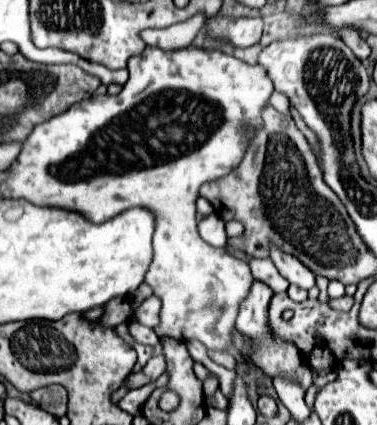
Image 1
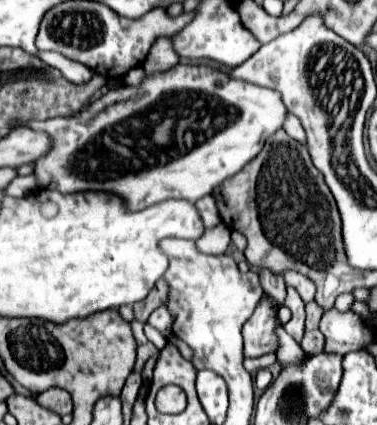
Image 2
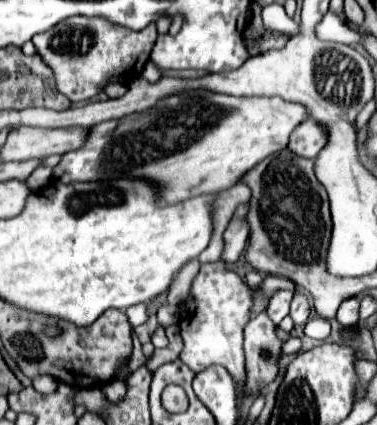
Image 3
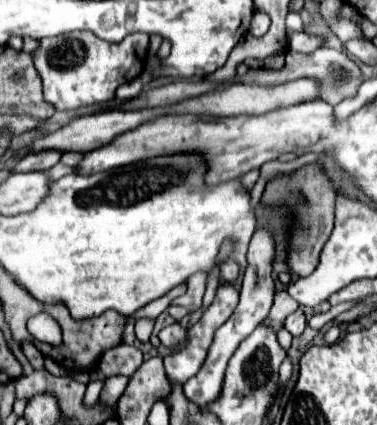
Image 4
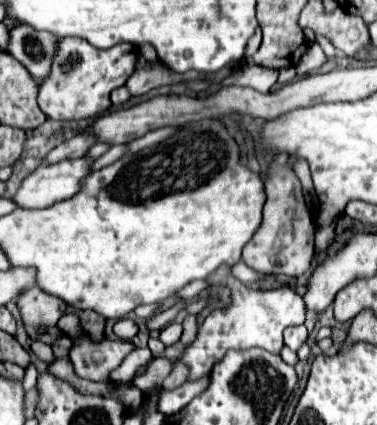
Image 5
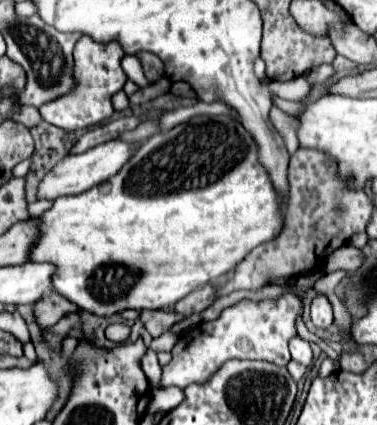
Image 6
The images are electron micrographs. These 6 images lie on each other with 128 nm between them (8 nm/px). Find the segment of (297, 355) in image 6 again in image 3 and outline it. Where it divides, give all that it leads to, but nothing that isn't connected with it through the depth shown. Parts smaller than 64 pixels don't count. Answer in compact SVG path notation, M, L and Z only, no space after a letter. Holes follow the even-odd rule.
M294 294L294 300L292 300L292 306L290 306L290 318L294 320L294 326L302 326L306 324L310 316L310 302L306 296L302 294Z

